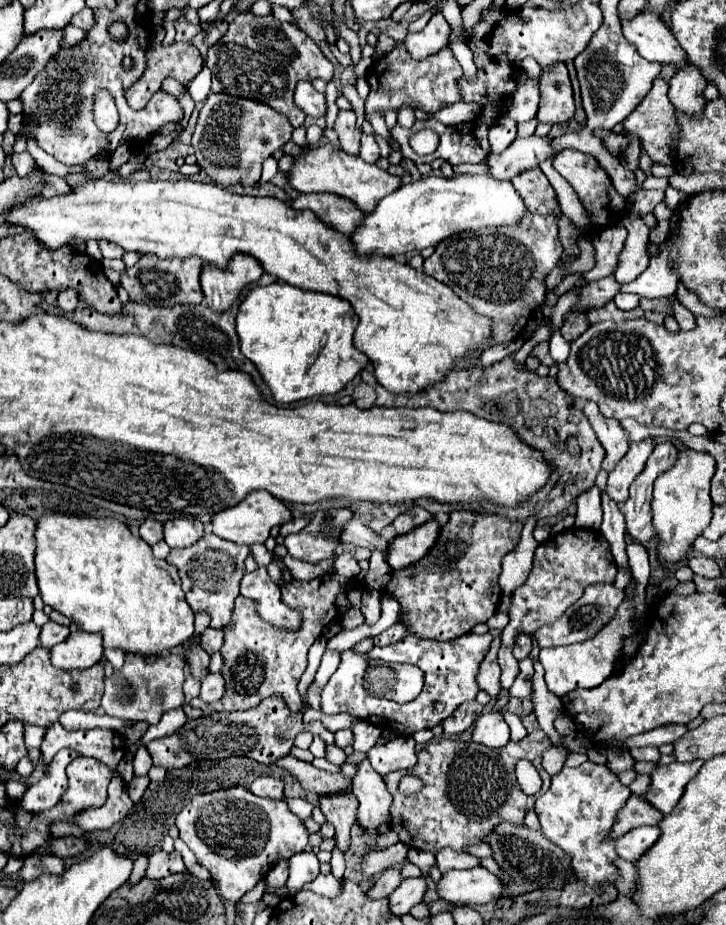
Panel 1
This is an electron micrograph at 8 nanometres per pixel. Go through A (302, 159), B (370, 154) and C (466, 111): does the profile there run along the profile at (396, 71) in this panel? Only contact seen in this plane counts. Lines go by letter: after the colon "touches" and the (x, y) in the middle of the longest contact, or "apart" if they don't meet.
A: apart
B: apart
C: touches (447, 105)

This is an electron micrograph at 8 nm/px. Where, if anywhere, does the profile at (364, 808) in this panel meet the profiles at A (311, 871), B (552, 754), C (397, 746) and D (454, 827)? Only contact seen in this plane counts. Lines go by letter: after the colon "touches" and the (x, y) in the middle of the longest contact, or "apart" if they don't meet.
A: apart
B: apart
C: touches (373, 768)
D: touches (389, 810)

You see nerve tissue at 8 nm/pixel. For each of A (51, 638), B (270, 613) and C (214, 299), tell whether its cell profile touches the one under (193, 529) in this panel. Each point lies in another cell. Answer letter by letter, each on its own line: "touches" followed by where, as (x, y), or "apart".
A: apart
B: apart
C: apart

